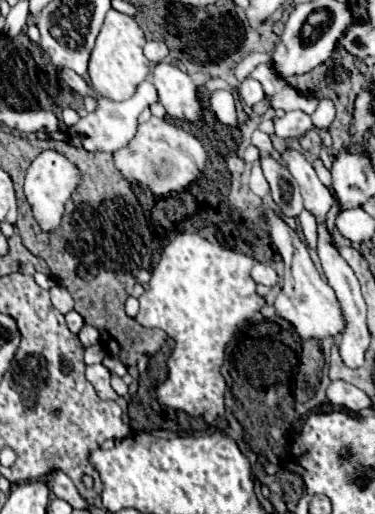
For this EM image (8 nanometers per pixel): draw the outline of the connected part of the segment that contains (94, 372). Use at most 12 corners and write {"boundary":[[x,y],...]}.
{"boundary":[[102,364],[86,366],[86,380],[102,400],[118,400],[110,372]]}

